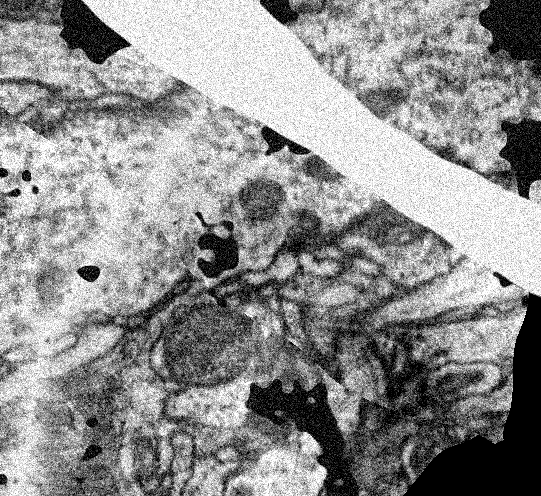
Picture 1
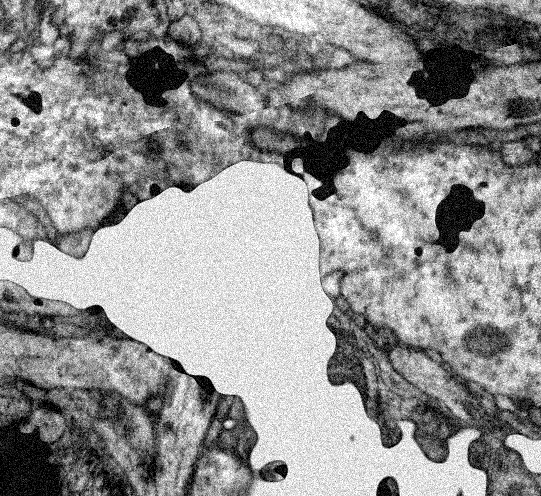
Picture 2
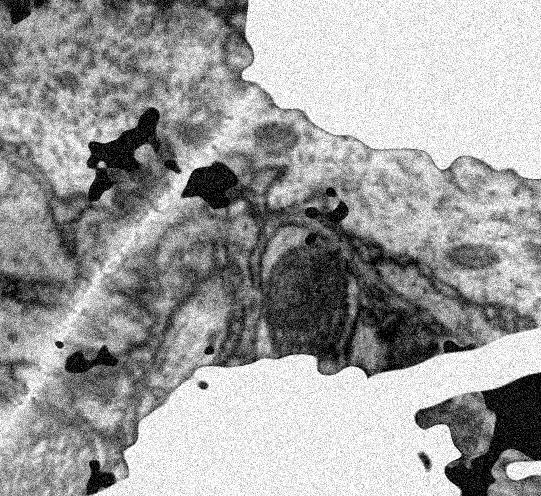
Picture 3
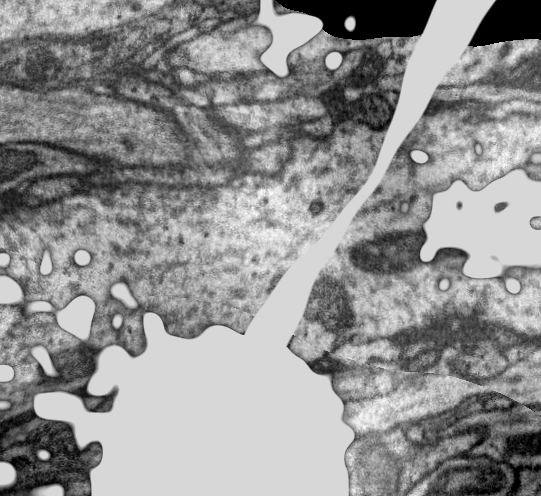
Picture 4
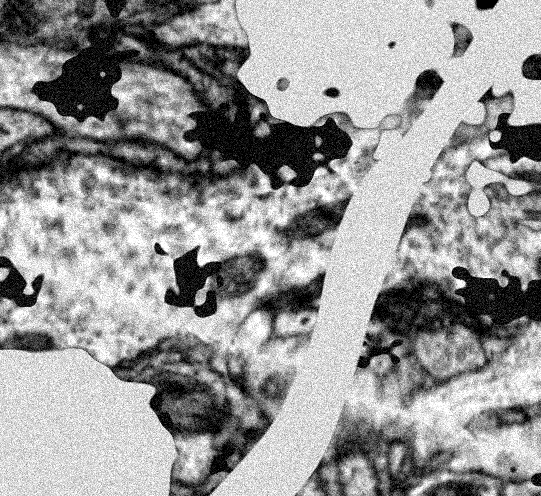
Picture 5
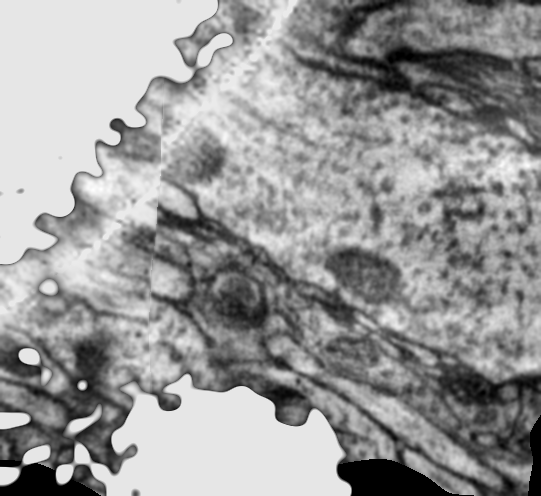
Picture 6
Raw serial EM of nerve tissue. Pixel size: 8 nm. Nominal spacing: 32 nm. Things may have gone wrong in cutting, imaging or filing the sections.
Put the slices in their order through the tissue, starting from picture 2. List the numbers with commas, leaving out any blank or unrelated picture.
2, 3, 1, 5, 4, 6

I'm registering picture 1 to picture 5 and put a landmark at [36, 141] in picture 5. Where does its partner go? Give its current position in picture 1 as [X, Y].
[45, 107]

